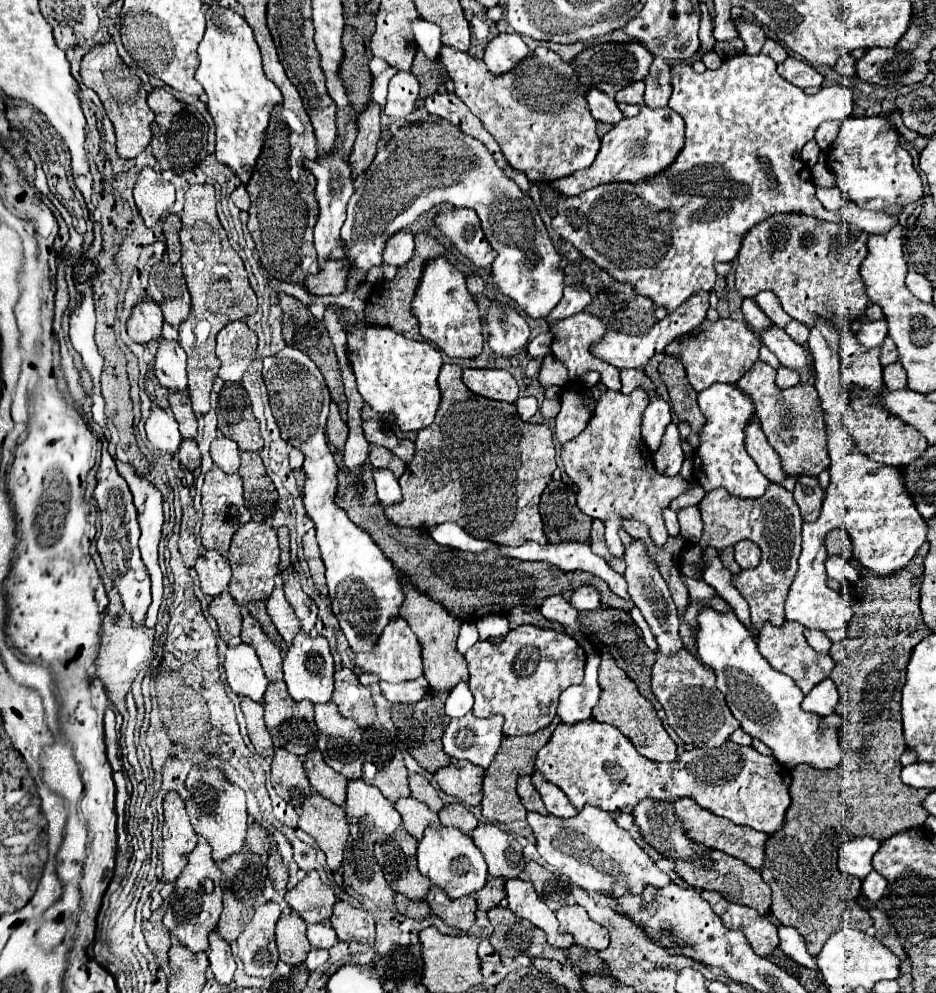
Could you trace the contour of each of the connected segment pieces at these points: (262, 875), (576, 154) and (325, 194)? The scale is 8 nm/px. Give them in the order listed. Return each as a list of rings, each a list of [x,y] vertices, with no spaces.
[[[243,850],[239,854],[233,854],[229,860],[221,862],[219,868],[223,872],[223,906],[225,908],[223,908],[217,932],[225,942],[233,944],[239,938],[245,924],[249,922],[249,918],[253,918],[257,896],[259,896],[259,892],[263,892],[263,884],[267,880],[267,866],[263,864],[263,860],[257,854]]]
[[[449,46],[441,48],[441,62],[455,82],[455,94],[497,140],[507,162],[525,172],[529,180],[557,180],[593,164],[599,136],[585,104],[589,88],[579,84],[573,68],[553,50],[537,48],[517,70],[499,78],[493,78],[481,60]]]
[[[337,150],[327,158],[325,154],[319,156],[319,160],[315,162],[305,162],[305,168],[317,178],[317,186],[315,186],[315,198],[319,204],[319,218],[315,224],[315,250],[317,250],[317,258],[319,262],[327,260],[329,254],[341,246],[341,226],[345,222],[345,210],[347,210],[347,202],[353,196],[353,178],[351,178],[351,168],[347,160],[341,160],[337,156]]]

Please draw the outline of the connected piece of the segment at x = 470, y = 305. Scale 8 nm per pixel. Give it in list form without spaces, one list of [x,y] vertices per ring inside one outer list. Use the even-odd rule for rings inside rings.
[[[435,258],[425,266],[417,296],[413,300],[413,314],[419,320],[419,332],[451,358],[473,358],[481,354],[485,332],[481,312],[465,288],[465,278],[445,258]]]

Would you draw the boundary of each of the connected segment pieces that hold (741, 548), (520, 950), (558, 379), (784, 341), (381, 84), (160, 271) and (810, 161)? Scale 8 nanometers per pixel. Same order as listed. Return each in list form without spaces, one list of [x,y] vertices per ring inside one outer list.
[[[741,540],[741,542],[735,544],[735,562],[743,570],[745,568],[755,568],[759,564],[759,558],[761,558],[761,550],[751,540]]]
[[[497,906],[489,910],[487,916],[495,928],[489,942],[497,954],[501,956],[525,954],[529,958],[549,958],[565,964],[565,952],[561,948],[547,944],[543,930],[539,930],[527,920],[513,916],[509,908]]]
[[[545,356],[545,360],[543,360],[543,368],[541,368],[541,372],[539,372],[539,382],[541,382],[541,386],[545,388],[545,386],[565,386],[567,384],[567,370],[565,370],[565,366],[559,362],[559,360],[555,360],[553,356]]]
[[[769,328],[765,334],[763,334],[763,342],[765,346],[779,358],[779,362],[789,368],[789,370],[795,370],[799,374],[799,382],[805,384],[809,382],[815,372],[813,372],[813,358],[811,358],[811,352],[805,350],[801,344],[797,344],[795,340],[791,340],[783,328]]]
[[[389,68],[387,72],[383,72],[381,76],[375,78],[375,84],[371,86],[371,96],[377,104],[385,104],[385,96],[387,96],[387,82],[395,76],[395,70]]]
[[[155,264],[149,274],[149,294],[161,306],[165,322],[175,328],[191,314],[191,296],[179,264]]]
[[[812,139],[805,145],[805,148],[803,148],[803,152],[801,152],[801,160],[803,160],[807,166],[813,166],[813,164],[817,163],[819,154],[821,154],[821,149],[816,141]]]

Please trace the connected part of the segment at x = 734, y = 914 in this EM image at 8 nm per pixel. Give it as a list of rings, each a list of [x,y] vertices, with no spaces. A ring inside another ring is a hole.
[[[701,892],[701,896],[711,904],[713,912],[721,918],[721,922],[731,928],[743,932],[751,948],[757,956],[769,956],[779,940],[777,940],[777,926],[771,924],[763,914],[749,906],[731,904],[719,892]]]

